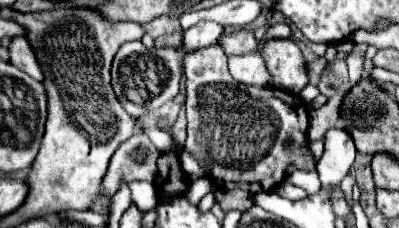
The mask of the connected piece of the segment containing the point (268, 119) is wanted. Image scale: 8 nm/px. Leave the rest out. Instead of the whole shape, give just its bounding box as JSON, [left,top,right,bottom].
[185,44,313,192]

